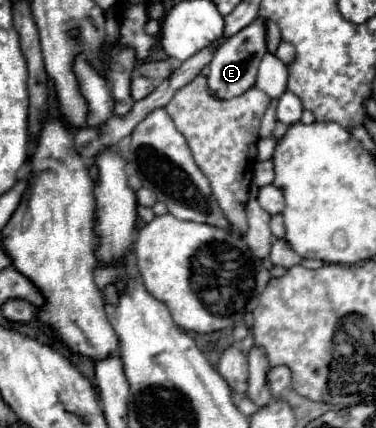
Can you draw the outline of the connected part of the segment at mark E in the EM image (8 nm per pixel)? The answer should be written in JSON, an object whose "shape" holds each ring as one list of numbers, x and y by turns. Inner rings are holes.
{"shape":[[257,17,251,25,247,25,245,29,241,29,237,35,229,37,217,51,215,57,209,65,209,89,215,97,219,99,231,99,237,95,243,95,247,89,251,89,255,85,255,77,257,77,257,69,259,69,259,61,263,59,263,55,267,53,267,41,265,41,265,19]]}

